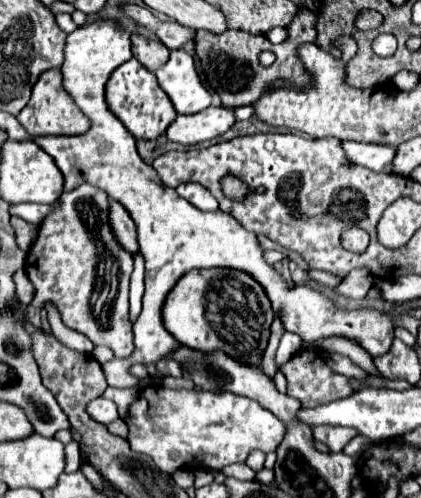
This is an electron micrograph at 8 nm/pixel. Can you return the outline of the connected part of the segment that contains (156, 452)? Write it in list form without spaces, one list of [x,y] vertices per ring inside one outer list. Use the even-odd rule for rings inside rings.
[[[147,386],[139,392],[137,400],[129,408],[129,444],[135,452],[149,454],[153,462],[167,474],[179,468],[207,466],[221,470],[229,464],[245,462],[253,450],[273,452],[283,442],[287,434],[287,424],[279,420],[273,412],[267,412],[259,402],[231,392],[195,392],[195,390],[169,390],[163,386]]]

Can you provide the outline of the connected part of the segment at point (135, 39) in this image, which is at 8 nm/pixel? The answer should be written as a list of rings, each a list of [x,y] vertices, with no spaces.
[[[131,36],[131,52],[133,56],[151,72],[161,68],[169,60],[169,48],[157,40],[147,40],[145,36]]]

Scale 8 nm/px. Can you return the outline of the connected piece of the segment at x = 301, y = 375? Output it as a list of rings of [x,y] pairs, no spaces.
[[[313,350],[297,352],[287,364],[281,366],[281,372],[289,380],[289,396],[301,400],[307,408],[345,398],[354,392],[349,378],[335,374],[325,364],[323,356]]]

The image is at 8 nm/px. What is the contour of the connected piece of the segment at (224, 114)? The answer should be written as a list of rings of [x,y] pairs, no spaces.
[[[209,106],[203,112],[191,116],[177,116],[167,128],[167,138],[179,144],[199,144],[225,134],[235,124],[231,108]]]

